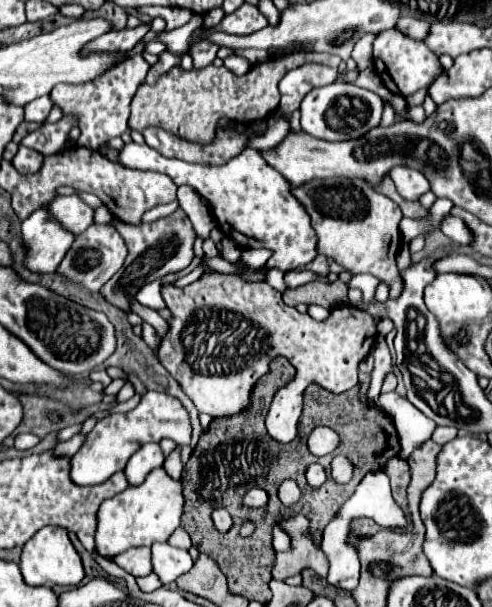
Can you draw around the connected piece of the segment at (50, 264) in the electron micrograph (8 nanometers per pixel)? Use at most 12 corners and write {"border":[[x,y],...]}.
{"border":[[47,208],[23,220],[25,264],[55,272],[75,234],[55,224]]}

